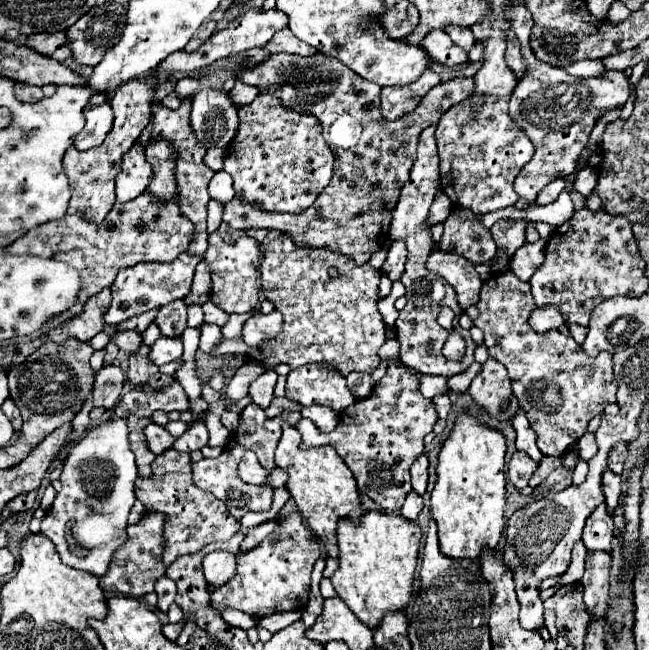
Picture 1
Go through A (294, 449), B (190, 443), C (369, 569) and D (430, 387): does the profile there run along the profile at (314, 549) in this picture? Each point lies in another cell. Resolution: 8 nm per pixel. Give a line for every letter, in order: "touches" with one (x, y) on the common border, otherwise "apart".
A: touches (308, 525)
B: apart
C: apart
D: apart

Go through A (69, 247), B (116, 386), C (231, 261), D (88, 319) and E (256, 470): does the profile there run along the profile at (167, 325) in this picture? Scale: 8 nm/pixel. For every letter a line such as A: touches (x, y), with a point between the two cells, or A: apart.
A: apart
B: apart
C: apart
D: apart
E: apart

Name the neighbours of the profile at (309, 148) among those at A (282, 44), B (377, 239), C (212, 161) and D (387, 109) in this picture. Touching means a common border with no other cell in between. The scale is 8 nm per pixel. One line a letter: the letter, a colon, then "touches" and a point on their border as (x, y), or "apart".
A: apart
B: touches (308, 206)
C: touches (224, 159)
D: apart

